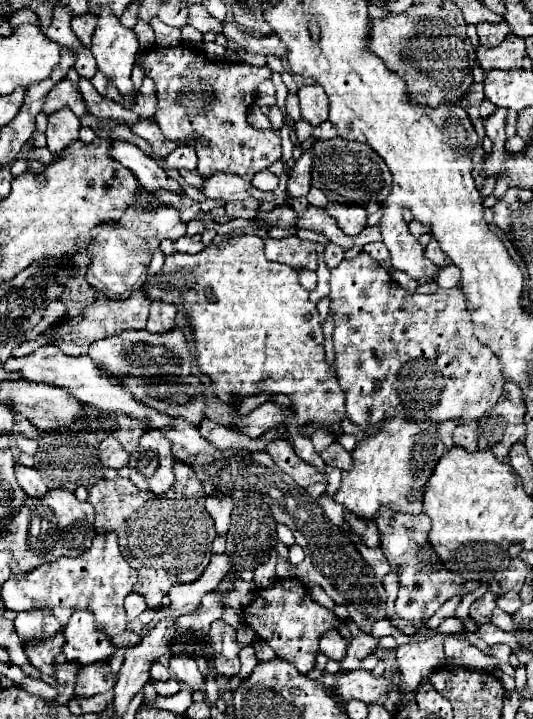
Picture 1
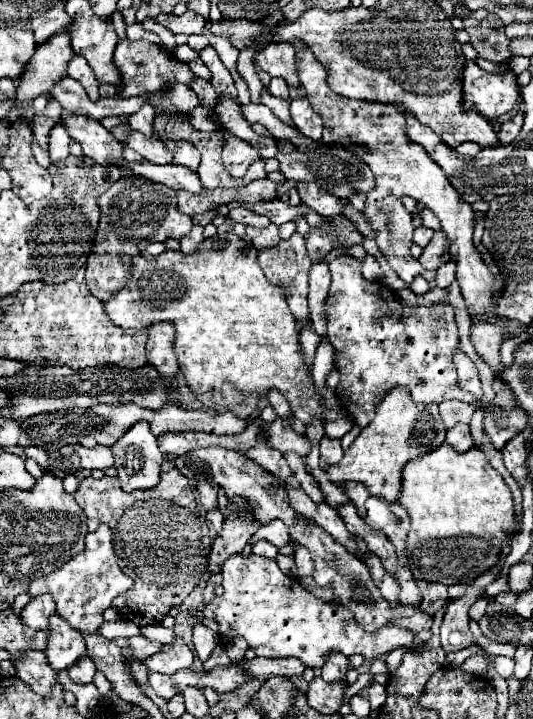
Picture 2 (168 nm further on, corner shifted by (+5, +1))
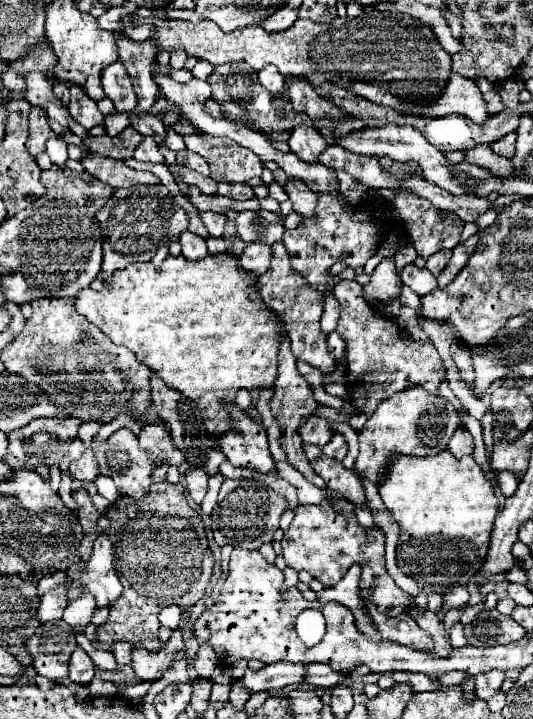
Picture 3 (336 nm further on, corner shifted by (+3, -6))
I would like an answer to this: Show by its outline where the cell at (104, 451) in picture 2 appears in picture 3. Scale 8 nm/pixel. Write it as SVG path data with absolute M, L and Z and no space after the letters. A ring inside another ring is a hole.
M85 448L83 455L69 465L69 473L71 473L71 477L75 477L79 481L95 481L95 477L99 473L97 473L97 461L93 459L91 448Z

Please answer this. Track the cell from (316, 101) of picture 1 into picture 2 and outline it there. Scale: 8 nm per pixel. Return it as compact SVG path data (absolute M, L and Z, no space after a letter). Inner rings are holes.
M295 98L291 102L291 118L293 124L299 128L299 132L311 140L321 140L323 130L323 118L311 108L307 98Z

